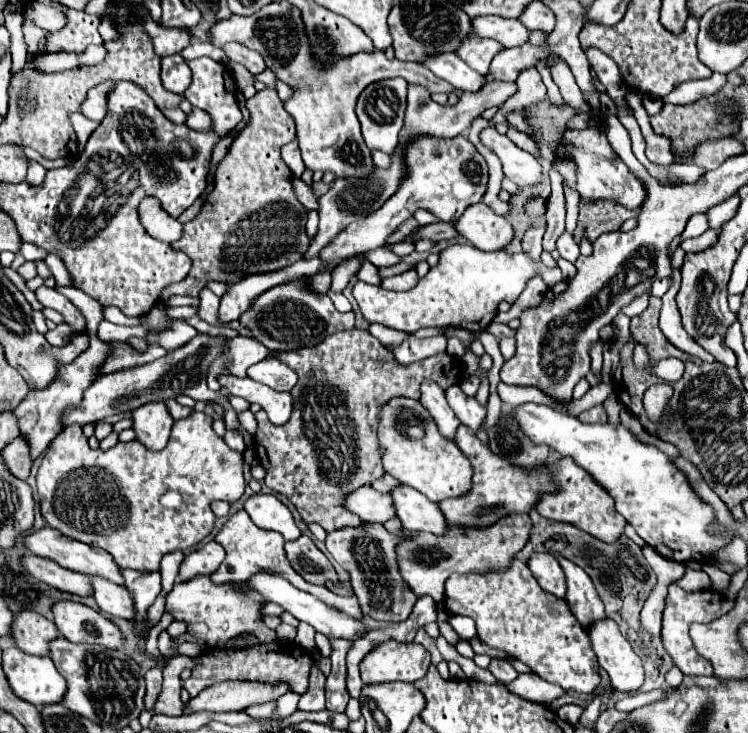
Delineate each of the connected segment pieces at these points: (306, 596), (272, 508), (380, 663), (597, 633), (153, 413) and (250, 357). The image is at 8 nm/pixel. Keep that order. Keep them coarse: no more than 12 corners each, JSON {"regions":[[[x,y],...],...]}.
{"regions":[[[260,571],[246,581],[266,601],[328,637],[356,639],[362,621]],[[256,493],[244,509],[258,527],[292,541],[302,535],[274,495]],[[396,639],[360,663],[364,683],[416,681],[430,653]],[[594,621],[588,637],[614,689],[644,683],[642,661],[616,621]],[[164,403],[130,411],[136,439],[150,451],[166,447],[170,417]],[[254,337],[230,339],[226,351],[208,373],[208,387],[218,391],[216,377],[246,369],[270,351]]]}

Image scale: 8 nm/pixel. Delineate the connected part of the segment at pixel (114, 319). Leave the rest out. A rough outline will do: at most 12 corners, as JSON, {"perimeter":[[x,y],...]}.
{"perimeter":[[103,306],[103,317],[113,324],[130,327],[146,316],[127,317],[115,306]]}

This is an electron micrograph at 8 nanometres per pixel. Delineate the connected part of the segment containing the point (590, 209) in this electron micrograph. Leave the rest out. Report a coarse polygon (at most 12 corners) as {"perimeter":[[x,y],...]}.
{"perimeter":[[580,201],[574,239],[594,241],[636,217],[614,203]]}

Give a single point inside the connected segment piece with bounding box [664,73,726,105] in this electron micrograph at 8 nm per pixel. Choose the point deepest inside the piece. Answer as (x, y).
(691, 91)

